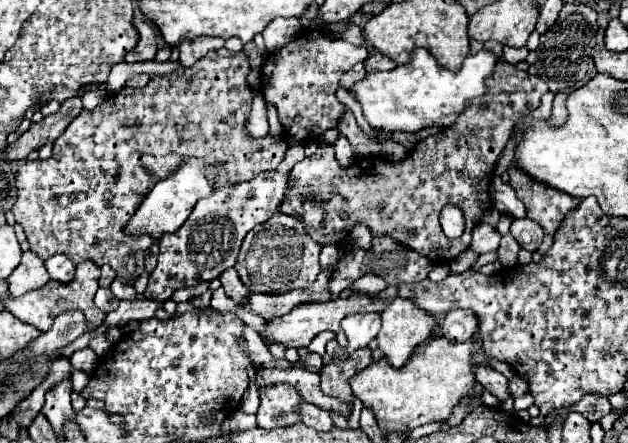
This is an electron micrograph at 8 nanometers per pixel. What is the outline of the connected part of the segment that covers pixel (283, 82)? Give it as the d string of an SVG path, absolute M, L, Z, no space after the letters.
M307 31L293 39L283 49L271 53L261 69L263 97L279 111L279 121L293 143L303 143L309 139L319 139L325 131L335 129L345 105L335 97L339 79L355 63L369 57L365 47L355 47L343 39L333 39L321 31Z

